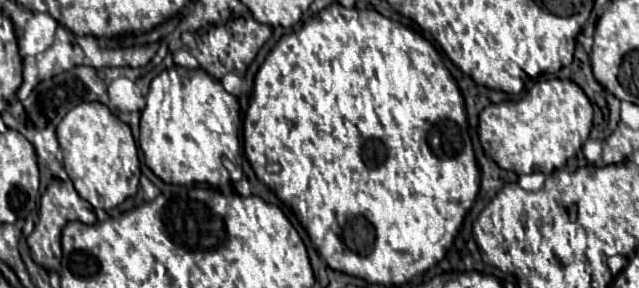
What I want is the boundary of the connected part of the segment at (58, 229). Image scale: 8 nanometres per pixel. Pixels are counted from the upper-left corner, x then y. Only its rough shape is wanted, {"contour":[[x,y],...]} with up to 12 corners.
{"contour":[[67,179],[43,193],[39,221],[27,237],[31,257],[61,270],[67,221],[97,222],[93,207]]}

